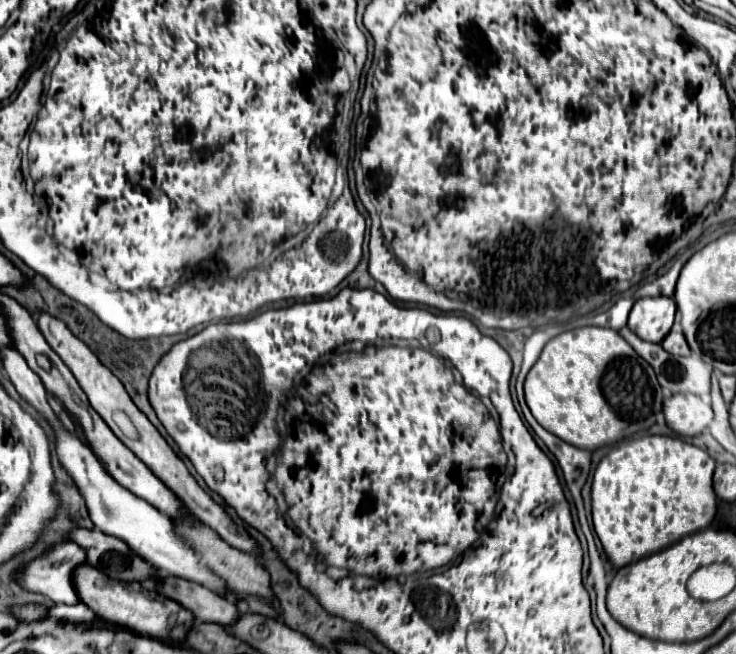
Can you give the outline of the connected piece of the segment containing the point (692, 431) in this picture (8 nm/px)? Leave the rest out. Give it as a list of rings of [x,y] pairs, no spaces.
[[[676,393],[664,401],[664,417],[666,425],[674,433],[682,437],[694,437],[710,425],[714,413],[712,407],[700,397],[692,393]]]

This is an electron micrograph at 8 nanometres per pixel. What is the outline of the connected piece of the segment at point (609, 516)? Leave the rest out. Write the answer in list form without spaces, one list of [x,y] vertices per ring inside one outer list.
[[[640,435],[612,447],[598,463],[592,479],[592,523],[612,565],[624,567],[680,541],[688,533],[708,527],[716,513],[716,495],[712,491],[714,465],[706,451],[678,437]]]

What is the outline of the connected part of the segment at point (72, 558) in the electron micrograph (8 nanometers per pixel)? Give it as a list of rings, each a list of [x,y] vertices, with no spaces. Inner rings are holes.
[[[58,543],[46,557],[32,561],[22,573],[24,587],[50,597],[54,603],[76,605],[80,597],[74,587],[74,571],[86,563],[86,551],[76,543]]]

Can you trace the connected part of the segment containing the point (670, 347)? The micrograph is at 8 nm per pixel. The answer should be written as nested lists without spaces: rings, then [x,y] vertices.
[[[666,335],[662,341],[662,347],[672,355],[690,355],[690,347],[684,339],[684,335]]]

